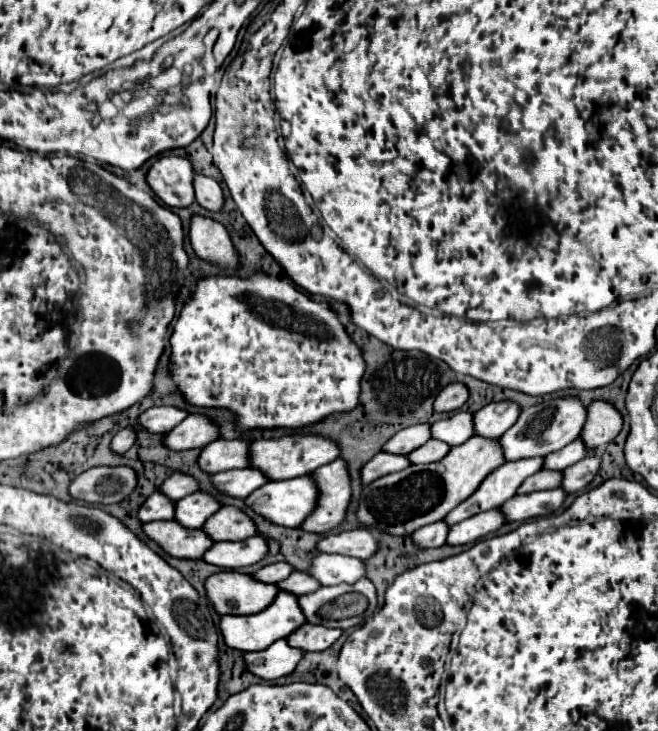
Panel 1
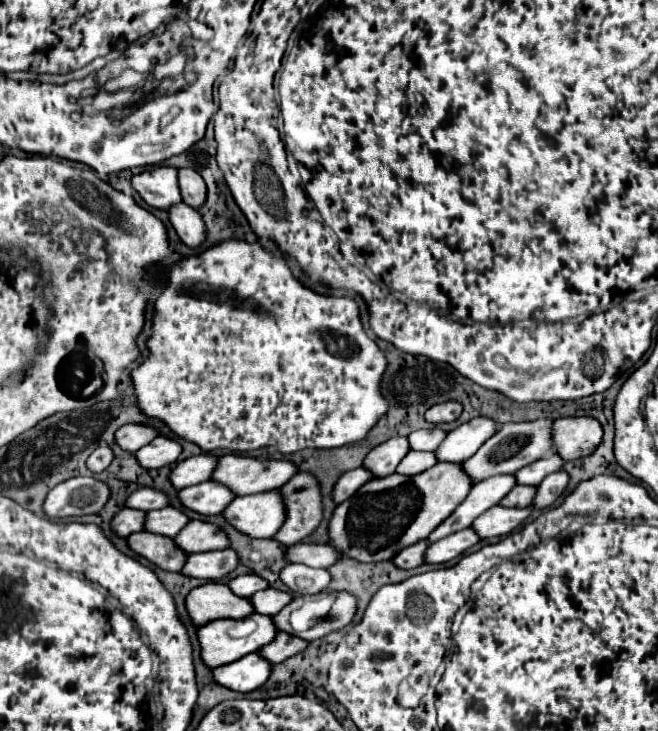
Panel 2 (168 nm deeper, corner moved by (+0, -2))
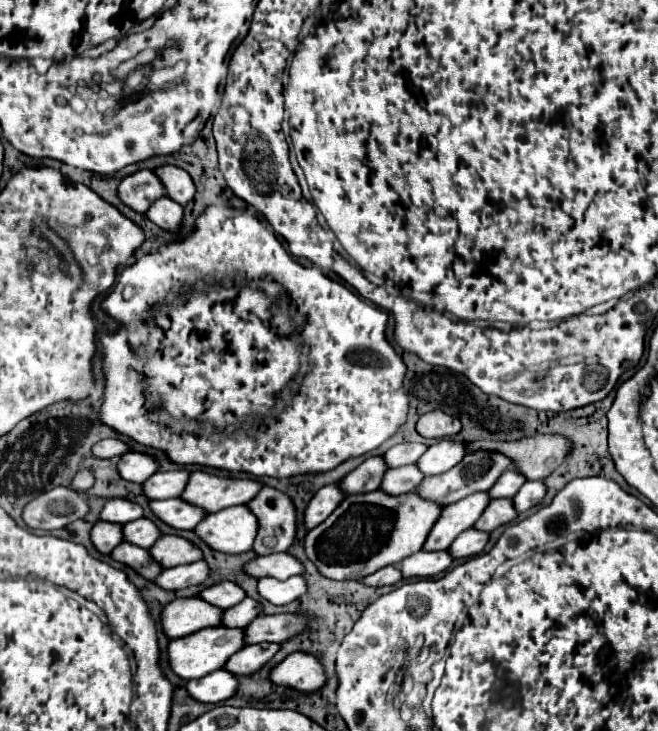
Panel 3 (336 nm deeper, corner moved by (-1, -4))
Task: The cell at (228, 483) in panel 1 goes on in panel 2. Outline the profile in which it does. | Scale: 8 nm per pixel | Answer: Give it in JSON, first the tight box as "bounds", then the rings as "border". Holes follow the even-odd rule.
{"bounds":[178,481,234,515],"border":[[[204,481],[182,489],[178,497],[188,509],[200,515],[216,515],[222,513],[226,505],[230,505],[234,493],[230,493],[230,489],[224,485],[218,485],[218,481]]]}

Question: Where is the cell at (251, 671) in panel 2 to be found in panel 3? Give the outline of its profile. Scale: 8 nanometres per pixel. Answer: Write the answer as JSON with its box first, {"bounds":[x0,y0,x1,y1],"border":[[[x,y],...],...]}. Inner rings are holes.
{"bounds":[185,669,239,703],"border":[[[219,669],[201,679],[187,681],[185,689],[187,689],[189,697],[199,703],[221,703],[235,693],[237,685],[239,683],[237,683],[235,675],[227,675],[227,671]]]}

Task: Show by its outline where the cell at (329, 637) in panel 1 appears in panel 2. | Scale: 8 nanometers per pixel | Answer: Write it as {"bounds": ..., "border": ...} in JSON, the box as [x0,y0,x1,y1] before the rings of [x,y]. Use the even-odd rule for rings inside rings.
{"bounds":[260,633,308,665],"border":[[[278,633],[270,645],[260,649],[260,655],[276,665],[276,663],[286,661],[286,657],[292,657],[294,653],[302,653],[306,645],[308,641],[302,641],[300,637],[294,637],[292,633]]]}

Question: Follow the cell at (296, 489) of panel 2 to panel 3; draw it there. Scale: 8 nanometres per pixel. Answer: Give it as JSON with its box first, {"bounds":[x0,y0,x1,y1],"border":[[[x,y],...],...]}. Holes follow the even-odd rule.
{"bounds":[247,487,295,555],"border":[[[263,487],[259,495],[255,495],[255,499],[251,499],[247,507],[259,519],[259,531],[255,535],[255,543],[251,551],[255,551],[257,555],[271,555],[271,553],[287,551],[295,539],[295,507],[291,499],[285,493],[275,491],[273,487]]]}

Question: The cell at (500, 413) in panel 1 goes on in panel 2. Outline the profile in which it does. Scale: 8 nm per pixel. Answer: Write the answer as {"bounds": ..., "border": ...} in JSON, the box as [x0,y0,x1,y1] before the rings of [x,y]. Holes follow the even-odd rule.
{"bounds":[436,417,498,463],"border":[[[476,417],[468,423],[462,423],[436,449],[438,461],[462,463],[470,459],[494,433],[498,431],[498,423],[492,417]]]}

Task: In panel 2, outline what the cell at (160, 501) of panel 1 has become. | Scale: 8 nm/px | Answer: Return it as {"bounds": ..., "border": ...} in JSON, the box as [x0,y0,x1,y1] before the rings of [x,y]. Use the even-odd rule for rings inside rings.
{"bounds":[112,509,146,537],"border":[[[122,509],[112,521],[112,529],[120,537],[128,537],[130,533],[142,531],[142,521],[146,521],[146,513],[140,509]]]}

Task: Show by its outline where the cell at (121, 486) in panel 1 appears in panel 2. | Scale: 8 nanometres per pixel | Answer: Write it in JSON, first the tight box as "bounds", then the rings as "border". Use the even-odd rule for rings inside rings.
{"bounds":[44,477,110,517],"border":[[[74,477],[58,483],[46,497],[44,511],[48,517],[72,517],[98,513],[110,499],[108,483],[94,477]]]}

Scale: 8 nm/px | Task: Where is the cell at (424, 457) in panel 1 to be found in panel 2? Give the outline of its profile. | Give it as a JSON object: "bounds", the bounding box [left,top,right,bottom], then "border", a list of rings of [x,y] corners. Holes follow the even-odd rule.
{"bounds":[398,451,438,475],"border":[[[410,451],[398,465],[398,473],[402,475],[418,475],[426,469],[430,469],[434,463],[438,463],[438,459],[434,457],[434,451]]]}

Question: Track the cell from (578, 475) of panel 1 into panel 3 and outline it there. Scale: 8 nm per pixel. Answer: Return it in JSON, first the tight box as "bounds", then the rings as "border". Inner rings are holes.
{"bounds":[511,481,545,513],"border":[[[527,481],[523,483],[523,487],[517,491],[517,495],[511,499],[513,507],[517,513],[523,513],[527,509],[531,509],[533,505],[537,505],[545,495],[545,485],[543,481]]]}

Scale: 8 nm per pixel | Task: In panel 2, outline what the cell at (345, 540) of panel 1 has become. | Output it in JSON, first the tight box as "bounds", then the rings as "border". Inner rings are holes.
{"bounds":[286,543,342,567],"border":[[[298,543],[288,547],[286,559],[288,563],[304,563],[308,567],[330,567],[334,561],[342,559],[342,553],[338,553],[338,549],[334,549],[330,543]]]}

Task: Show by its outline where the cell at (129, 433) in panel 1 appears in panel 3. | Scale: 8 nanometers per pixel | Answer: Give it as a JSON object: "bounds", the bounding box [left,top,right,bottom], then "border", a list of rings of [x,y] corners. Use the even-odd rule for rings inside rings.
{"bounds":[69,469,93,493],"border":[[[85,469],[85,471],[79,471],[77,475],[75,475],[75,479],[71,481],[71,485],[69,485],[69,489],[73,489],[73,491],[77,491],[77,493],[85,493],[89,487],[93,485],[93,475]]]}

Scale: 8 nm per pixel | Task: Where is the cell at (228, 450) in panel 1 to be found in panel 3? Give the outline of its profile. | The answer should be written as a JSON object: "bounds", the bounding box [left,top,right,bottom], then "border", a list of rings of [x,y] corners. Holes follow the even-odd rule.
{"bounds":[141,469,189,501],"border":[[[175,469],[175,471],[167,471],[167,473],[157,471],[155,475],[151,475],[151,479],[147,479],[141,485],[143,495],[149,501],[179,497],[187,485],[187,479],[189,479],[189,473],[185,469]]]}

